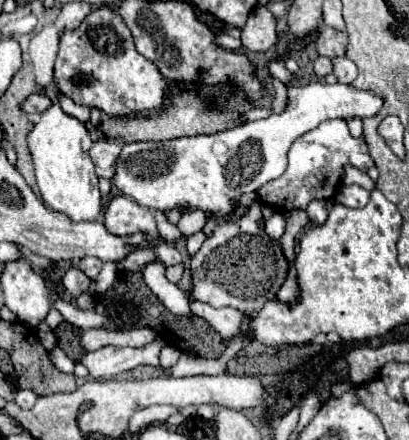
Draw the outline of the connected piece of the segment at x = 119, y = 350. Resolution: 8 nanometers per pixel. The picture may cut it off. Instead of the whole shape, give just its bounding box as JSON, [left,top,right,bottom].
[81,339,165,379]

